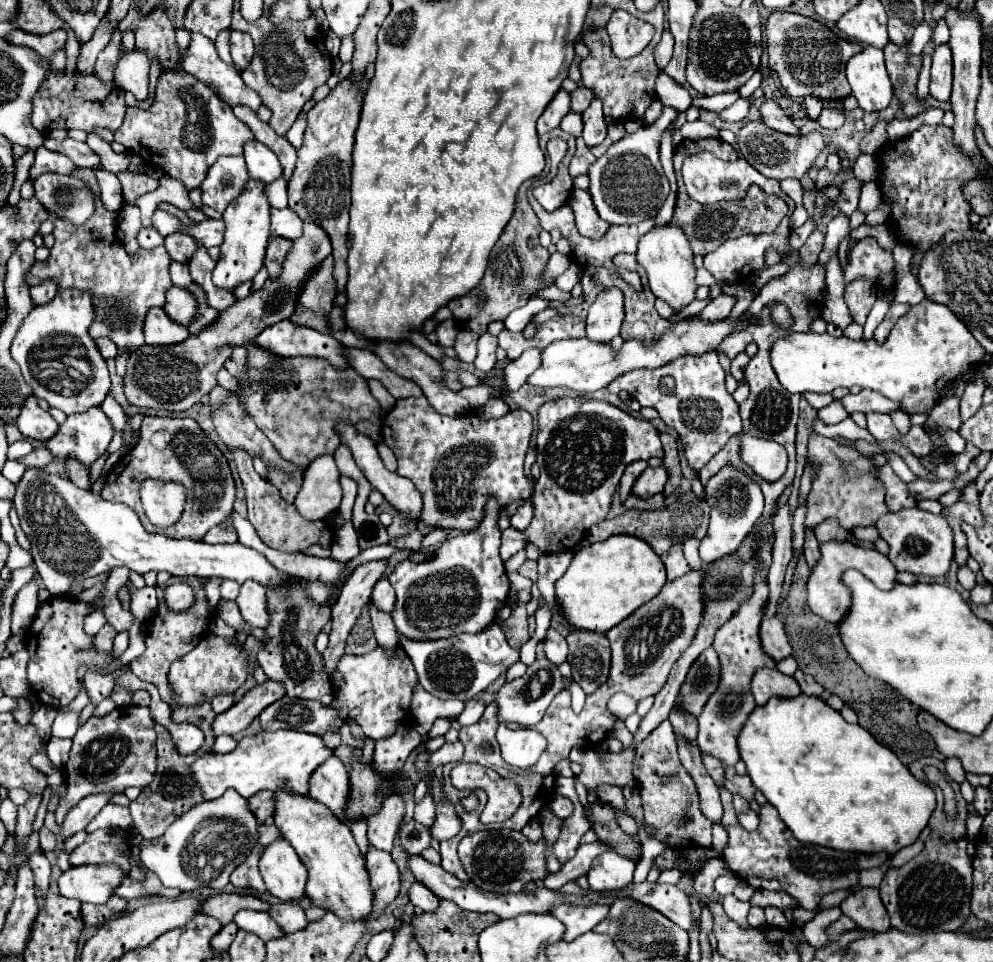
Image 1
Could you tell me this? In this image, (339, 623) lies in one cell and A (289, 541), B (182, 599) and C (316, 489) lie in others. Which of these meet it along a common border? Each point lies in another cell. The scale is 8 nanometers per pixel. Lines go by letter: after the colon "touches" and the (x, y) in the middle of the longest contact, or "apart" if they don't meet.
A: apart
B: apart
C: apart

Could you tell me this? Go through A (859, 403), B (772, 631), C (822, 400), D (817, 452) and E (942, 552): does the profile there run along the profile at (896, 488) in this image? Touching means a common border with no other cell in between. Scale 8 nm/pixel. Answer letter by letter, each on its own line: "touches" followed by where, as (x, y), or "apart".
A: apart
B: apart
C: apart
D: touches (884, 489)
E: touches (901, 509)

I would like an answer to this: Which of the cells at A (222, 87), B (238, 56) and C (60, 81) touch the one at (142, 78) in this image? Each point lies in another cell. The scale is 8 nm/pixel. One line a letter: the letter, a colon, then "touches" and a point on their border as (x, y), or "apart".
A: apart
B: apart
C: touches (117, 85)

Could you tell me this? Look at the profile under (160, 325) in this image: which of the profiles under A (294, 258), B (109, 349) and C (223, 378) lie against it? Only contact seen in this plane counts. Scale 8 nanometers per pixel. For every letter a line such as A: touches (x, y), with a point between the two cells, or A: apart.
A: touches (168, 344)
B: apart
C: apart

